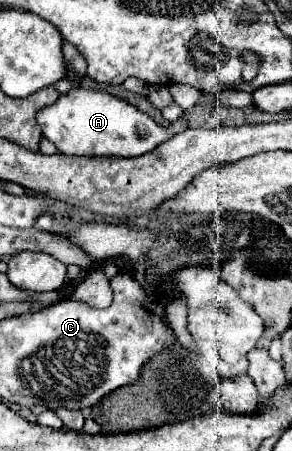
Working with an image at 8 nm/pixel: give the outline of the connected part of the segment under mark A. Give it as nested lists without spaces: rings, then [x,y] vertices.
[[[80,87],[60,95],[54,105],[40,109],[36,113],[36,121],[42,127],[44,137],[52,141],[60,153],[88,157],[140,157],[170,139],[170,135],[176,135],[188,127],[182,117],[168,127],[162,127],[150,115],[106,91]]]

